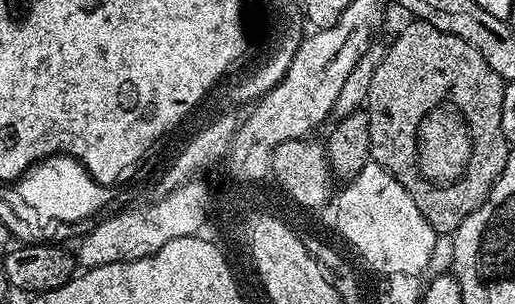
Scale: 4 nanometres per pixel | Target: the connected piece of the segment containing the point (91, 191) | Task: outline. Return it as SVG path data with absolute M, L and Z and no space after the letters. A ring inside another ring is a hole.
M60 151L51 157L55 166L49 171L49 163L42 161L29 168L19 180L21 199L29 207L34 207L41 215L50 215L53 219L62 219L65 223L73 223L76 219L85 219L100 209L101 203L109 199L109 194L115 191L111 181L96 180L91 177L87 165L83 165L75 157Z

